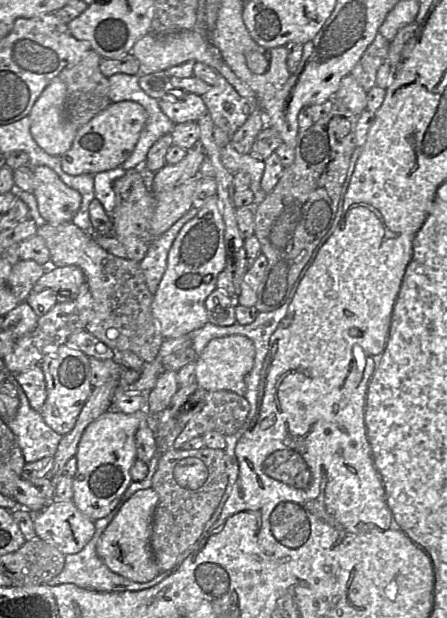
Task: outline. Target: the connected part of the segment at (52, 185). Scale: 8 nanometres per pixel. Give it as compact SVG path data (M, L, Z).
M32 167L32 171L36 179L32 194L40 217L53 225L72 222L81 207L81 194L64 184L48 167Z

